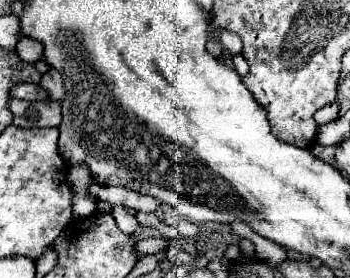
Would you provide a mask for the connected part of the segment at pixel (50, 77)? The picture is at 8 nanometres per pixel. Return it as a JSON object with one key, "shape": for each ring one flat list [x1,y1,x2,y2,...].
{"shape":[[49,70,43,74,41,78,41,84,39,84,43,90,47,90,49,94,49,100,61,100,63,94,65,94,65,88,63,88,63,80,61,80,61,74,57,70]]}

